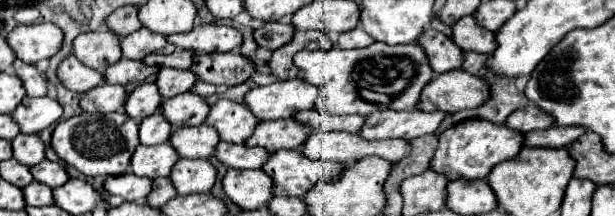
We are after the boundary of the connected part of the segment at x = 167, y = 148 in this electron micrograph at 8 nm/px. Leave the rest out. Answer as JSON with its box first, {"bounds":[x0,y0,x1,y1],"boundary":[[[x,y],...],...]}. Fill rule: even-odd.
{"bounds":[131,143,179,177],"boundary":[[[161,143],[153,147],[139,145],[135,149],[135,155],[131,159],[131,173],[139,177],[169,177],[169,171],[173,169],[173,163],[177,163],[179,155],[173,151],[171,143]]]}

